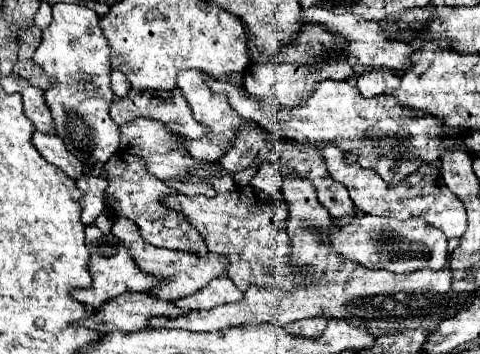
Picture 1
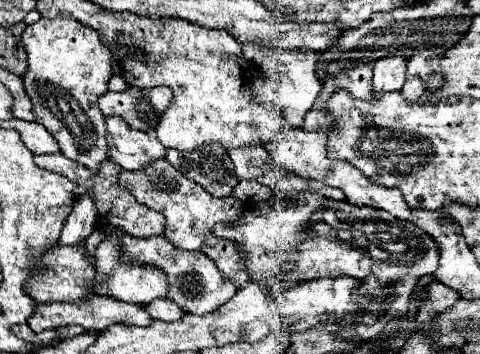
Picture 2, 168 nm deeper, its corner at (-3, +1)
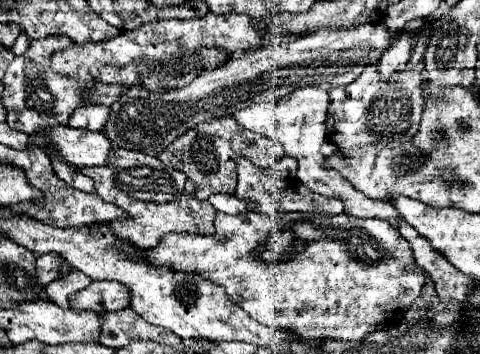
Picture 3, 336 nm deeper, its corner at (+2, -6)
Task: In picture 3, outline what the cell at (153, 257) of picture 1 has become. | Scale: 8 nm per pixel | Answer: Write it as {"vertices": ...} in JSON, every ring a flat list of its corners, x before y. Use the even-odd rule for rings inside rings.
{"vertices":[[91,282,87,288,71,296,73,310,117,312,129,306,129,288,117,282]]}

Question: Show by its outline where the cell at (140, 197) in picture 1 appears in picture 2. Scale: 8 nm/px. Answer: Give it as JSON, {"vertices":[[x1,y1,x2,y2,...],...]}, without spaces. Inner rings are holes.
{"vertices":[[52,153,52,155,36,155,34,161,38,163,38,167,42,169,48,169,48,171,54,171,54,173,60,173,64,177,68,177,70,181,74,181,78,187,76,187,76,195,78,199,82,195,88,195,94,199,94,205,96,205,96,215,98,217,105,218,111,225,120,227,122,231,130,233,130,235,136,235,136,237,152,237,152,235,162,235,162,225,164,225,164,217,162,213,158,211,152,211,152,209,146,209,146,205,140,205,138,201,134,201,132,193,126,193,126,189,122,187,116,187,116,181,118,181,118,173,122,169,118,169,118,165,114,165,112,161,104,161,102,163,102,169,92,175,86,167,62,157,62,153]]}

